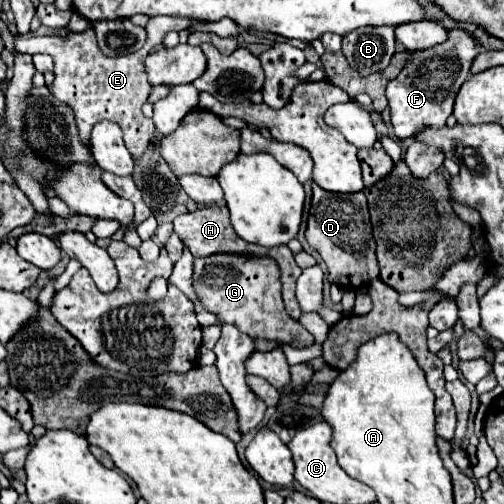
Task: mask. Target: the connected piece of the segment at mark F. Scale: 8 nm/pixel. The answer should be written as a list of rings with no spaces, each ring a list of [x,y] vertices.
[[[457,27],[447,29],[447,41],[433,45],[431,49],[411,53],[403,71],[389,81],[385,89],[395,135],[405,139],[425,125],[443,127],[447,117],[453,113],[453,101],[459,87],[471,73],[471,63],[481,51],[481,43],[469,31]]]

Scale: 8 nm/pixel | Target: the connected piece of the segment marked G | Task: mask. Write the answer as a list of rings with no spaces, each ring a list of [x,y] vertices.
[[[215,253],[193,261],[193,291],[199,303],[221,323],[235,325],[251,339],[271,339],[289,343],[295,349],[311,347],[313,335],[289,317],[281,295],[281,269],[273,257],[245,253]]]

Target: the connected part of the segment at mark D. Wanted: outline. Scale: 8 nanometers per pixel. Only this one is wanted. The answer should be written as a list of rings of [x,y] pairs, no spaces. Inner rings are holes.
[[[313,183],[313,197],[311,197],[305,239],[325,261],[331,283],[337,283],[345,289],[359,289],[379,273],[379,265],[375,259],[375,239],[371,235],[367,197],[363,191],[339,195],[325,191],[317,183]]]

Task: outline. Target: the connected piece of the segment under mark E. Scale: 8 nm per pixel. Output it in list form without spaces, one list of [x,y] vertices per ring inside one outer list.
[[[155,15],[149,19],[145,31],[147,41],[145,45],[129,55],[123,57],[105,57],[95,41],[95,31],[87,29],[83,33],[69,33],[67,37],[61,35],[39,35],[39,37],[17,37],[15,49],[19,53],[49,53],[55,63],[55,81],[49,85],[49,91],[55,99],[69,105],[75,113],[75,123],[79,129],[79,137],[89,147],[91,129],[101,119],[115,121],[125,137],[125,147],[137,159],[141,157],[151,145],[155,135],[155,125],[149,117],[143,115],[141,107],[147,101],[153,85],[147,81],[147,73],[143,69],[143,61],[151,49],[163,43],[169,31],[181,31],[193,23],[207,23],[193,17],[171,17],[171,15]]]

